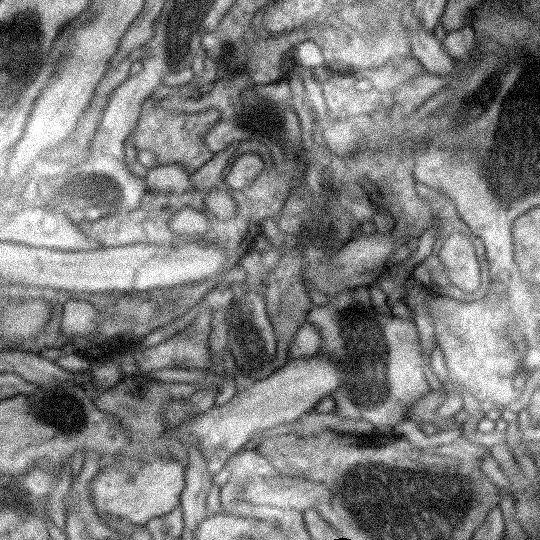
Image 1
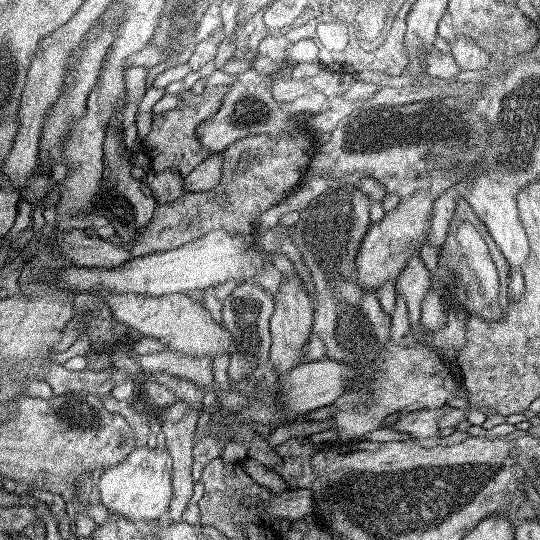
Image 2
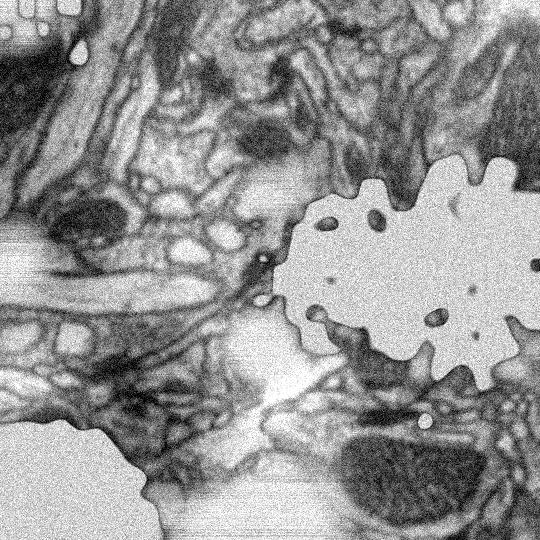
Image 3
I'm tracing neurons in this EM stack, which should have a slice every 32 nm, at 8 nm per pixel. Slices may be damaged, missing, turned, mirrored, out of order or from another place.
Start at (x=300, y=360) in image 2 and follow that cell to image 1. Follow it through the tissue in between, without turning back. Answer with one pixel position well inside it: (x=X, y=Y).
(x=285, y=293)

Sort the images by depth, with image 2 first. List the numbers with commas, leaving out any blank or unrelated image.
2, 1, 3

